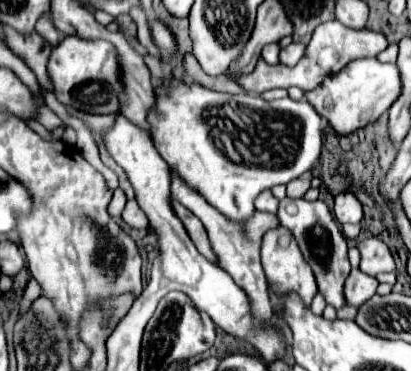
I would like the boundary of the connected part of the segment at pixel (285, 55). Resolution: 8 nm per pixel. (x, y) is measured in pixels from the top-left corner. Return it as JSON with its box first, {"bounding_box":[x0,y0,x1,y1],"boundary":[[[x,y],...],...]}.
{"bounding_box":[280,42,306,66],"boundary":[[[292,42],[290,46],[282,48],[282,50],[280,50],[280,64],[294,66],[294,64],[302,58],[304,48],[306,48],[306,46],[304,46],[304,44],[300,44],[300,42]]]}

